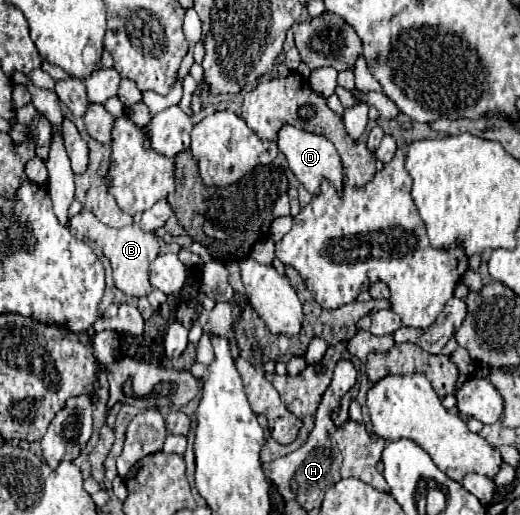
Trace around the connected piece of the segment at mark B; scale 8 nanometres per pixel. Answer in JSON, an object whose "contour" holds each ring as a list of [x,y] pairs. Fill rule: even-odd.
{"contour":[[[82,210],[80,214],[70,218],[70,228],[76,230],[78,234],[86,236],[88,240],[92,240],[96,246],[102,248],[104,256],[110,260],[112,264],[112,272],[114,272],[114,284],[118,290],[122,290],[124,294],[130,296],[148,296],[152,292],[152,286],[148,282],[148,266],[150,262],[158,256],[160,252],[160,244],[158,244],[158,236],[154,232],[144,232],[140,228],[138,222],[128,224],[124,228],[112,228],[102,224],[92,212]]]}

